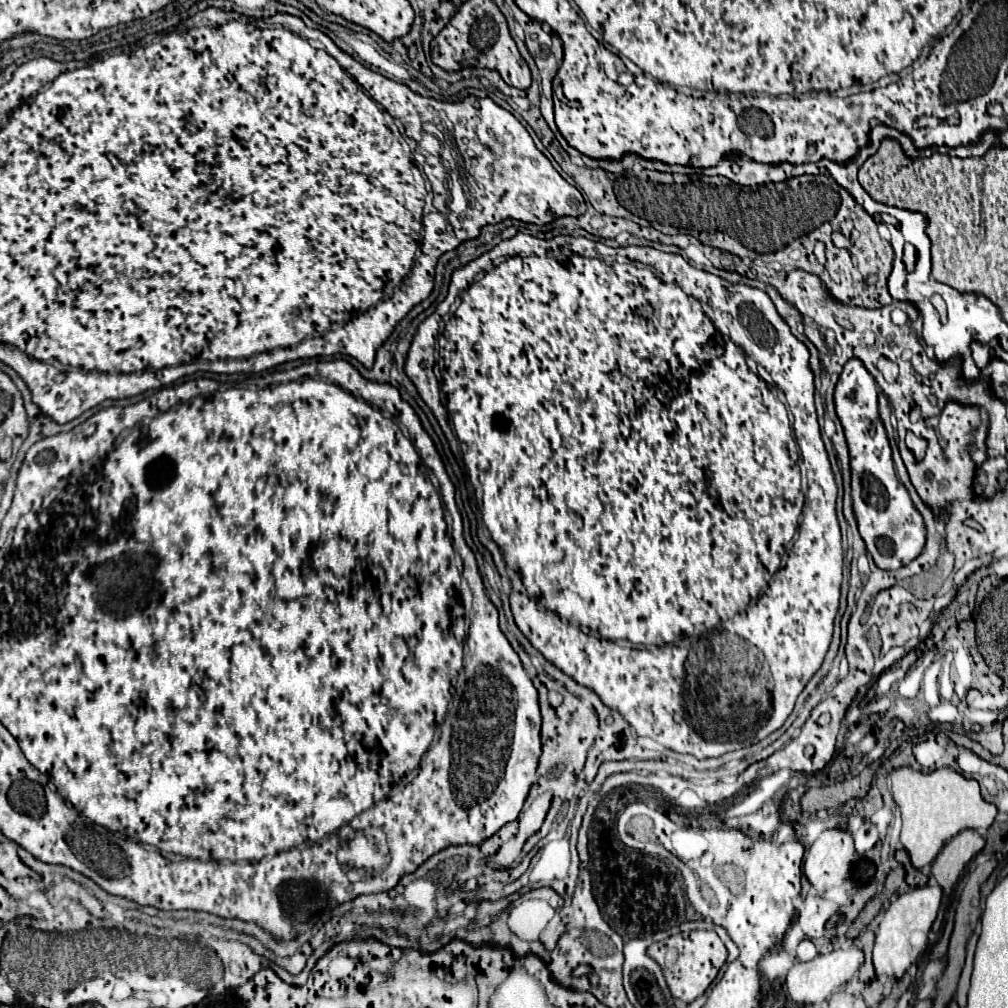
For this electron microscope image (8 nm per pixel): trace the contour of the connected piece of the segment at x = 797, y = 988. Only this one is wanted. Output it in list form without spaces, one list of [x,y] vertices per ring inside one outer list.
[[[850,946],[848,950],[832,950],[828,954],[818,954],[814,960],[810,962],[800,962],[796,964],[790,972],[788,972],[788,978],[786,978],[786,990],[790,994],[790,998],[796,1002],[796,1004],[820,1004],[824,1002],[838,986],[850,982],[856,972],[862,968],[864,964],[864,952],[856,946]]]

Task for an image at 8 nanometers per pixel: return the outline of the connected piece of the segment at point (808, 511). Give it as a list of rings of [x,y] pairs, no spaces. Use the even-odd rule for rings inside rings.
[[[518,232],[518,234],[516,234],[516,236],[514,236],[514,238],[510,238],[510,240],[503,240],[503,241],[502,241],[502,242],[501,242],[501,243],[500,243],[500,244],[498,244],[498,245],[497,245],[497,246],[495,246],[495,247],[494,247],[494,248],[493,248],[493,249],[492,249],[492,250],[491,250],[491,251],[489,251],[489,252],[486,252],[486,253],[484,253],[484,254],[483,254],[483,255],[481,255],[481,256],[480,256],[480,257],[479,257],[479,258],[477,258],[477,259],[475,259],[475,260],[473,260],[473,261],[471,261],[471,262],[469,262],[469,263],[468,263],[468,264],[467,264],[467,265],[466,265],[466,266],[464,266],[464,267],[461,267],[461,268],[458,268],[458,269],[456,269],[456,270],[455,270],[455,271],[454,271],[454,272],[453,272],[453,273],[452,273],[452,277],[451,277],[451,281],[450,281],[450,284],[449,284],[449,288],[448,288],[448,294],[447,294],[447,296],[446,296],[446,298],[445,298],[445,300],[444,300],[444,301],[443,301],[443,302],[441,302],[441,303],[439,303],[439,305],[438,305],[438,306],[437,306],[437,308],[436,308],[436,311],[435,311],[435,312],[434,312],[434,313],[433,313],[433,314],[432,314],[432,315],[430,315],[430,316],[429,316],[429,317],[428,317],[428,318],[426,318],[426,319],[425,319],[425,320],[424,320],[424,321],[423,321],[423,322],[422,322],[422,323],[421,323],[421,324],[420,324],[420,325],[419,325],[419,327],[418,327],[418,329],[417,329],[417,331],[416,331],[416,334],[415,334],[415,336],[414,336],[414,338],[413,338],[413,340],[412,340],[412,342],[411,342],[411,346],[410,346],[410,349],[409,349],[409,350],[408,350],[408,356],[406,356],[406,362],[404,362],[404,372],[406,372],[406,376],[408,376],[408,378],[410,378],[410,380],[412,380],[412,382],[414,382],[414,386],[416,386],[416,388],[418,388],[418,394],[420,394],[420,398],[422,398],[422,400],[424,400],[424,402],[426,402],[426,406],[428,406],[428,408],[430,408],[430,410],[432,410],[432,412],[433,412],[433,414],[434,414],[434,416],[436,416],[436,420],[437,420],[437,421],[438,421],[438,424],[439,424],[439,425],[440,425],[440,427],[441,427],[441,429],[442,429],[442,431],[443,431],[443,433],[444,433],[444,434],[445,434],[445,437],[446,437],[446,439],[447,439],[447,440],[448,440],[448,443],[449,443],[449,446],[450,446],[450,449],[451,449],[451,450],[452,450],[452,453],[453,453],[453,455],[454,455],[454,456],[455,456],[455,458],[458,458],[458,459],[457,459],[457,461],[458,461],[458,462],[459,462],[459,463],[462,463],[462,462],[463,462],[463,460],[462,460],[462,458],[464,458],[464,464],[466,464],[466,468],[468,468],[468,476],[470,476],[470,482],[472,482],[472,486],[474,486],[474,494],[476,494],[476,500],[480,500],[480,502],[482,502],[482,518],[481,518],[481,514],[480,514],[480,511],[479,511],[479,509],[478,509],[478,508],[476,508],[476,510],[477,510],[477,511],[476,511],[476,512],[475,512],[475,513],[476,513],[476,516],[477,516],[477,519],[478,519],[478,530],[477,530],[477,535],[478,535],[478,538],[479,538],[479,540],[480,540],[480,542],[482,542],[482,544],[484,544],[484,546],[486,546],[486,548],[488,548],[488,550],[490,550],[490,554],[491,554],[491,555],[492,555],[492,557],[493,557],[493,560],[494,560],[494,564],[495,564],[495,566],[496,566],[496,568],[497,568],[497,570],[498,570],[498,572],[499,572],[499,573],[500,573],[500,575],[502,575],[502,576],[506,576],[506,564],[508,564],[508,566],[510,566],[510,568],[512,568],[512,570],[514,570],[514,572],[516,572],[516,576],[518,576],[518,578],[520,578],[520,580],[522,580],[522,584],[524,584],[524,588],[526,588],[526,592],[528,592],[528,595],[526,595],[526,594],[523,594],[523,593],[515,593],[515,592],[512,592],[512,593],[511,593],[511,594],[510,594],[510,596],[509,596],[509,602],[510,602],[510,606],[512,606],[512,614],[514,614],[514,622],[516,622],[516,626],[518,626],[518,628],[520,628],[520,630],[522,630],[522,634],[524,634],[524,636],[526,636],[526,638],[528,638],[528,640],[530,640],[530,644],[532,644],[532,646],[534,646],[534,648],[536,648],[536,650],[538,650],[538,652],[540,652],[540,654],[542,654],[542,656],[544,656],[544,658],[546,658],[546,660],[548,660],[548,662],[552,662],[552,664],[554,664],[554,666],[556,666],[556,668],[560,668],[560,670],[562,670],[562,672],[564,672],[564,674],[568,674],[568,676],[570,676],[570,678],[574,678],[574,680],[576,680],[576,682],[578,682],[578,684],[582,684],[582,686],[586,686],[586,688],[590,688],[590,690],[592,690],[592,692],[596,692],[596,694],[598,694],[598,698],[600,698],[600,700],[602,700],[602,702],[604,702],[604,704],[606,704],[606,706],[608,706],[608,708],[614,708],[614,710],[618,710],[618,712],[620,712],[620,714],[622,714],[622,716],[624,716],[624,718],[626,718],[626,720],[628,720],[628,722],[630,722],[630,724],[632,724],[632,726],[634,726],[634,730],[636,730],[636,732],[638,732],[638,736],[648,736],[648,738],[652,738],[652,740],[656,740],[656,742],[658,742],[658,744],[662,744],[662,746],[664,746],[664,748],[668,748],[668,750],[674,750],[674,752],[680,752],[680,754],[692,754],[692,756],[694,756],[694,758],[712,758],[712,756],[720,756],[720,754],[724,754],[724,752],[712,752],[712,750],[714,750],[714,742],[726,742],[726,740],[732,740],[732,742],[734,742],[734,740],[740,740],[740,736],[742,736],[742,732],[744,732],[744,722],[742,722],[742,706],[746,706],[746,704],[748,704],[748,722],[764,722],[764,718],[768,718],[768,714],[770,714],[770,718],[768,718],[768,722],[766,722],[766,724],[764,724],[764,726],[762,726],[762,730],[760,730],[760,732],[758,732],[758,736],[756,736],[756,740],[762,740],[762,738],[766,738],[766,736],[768,736],[768,734],[770,734],[770,732],[774,732],[774,730],[778,730],[778,728],[780,728],[780,726],[782,726],[782,724],[784,724],[784,722],[786,722],[786,718],[788,718],[788,716],[790,716],[790,712],[792,712],[792,708],[794,708],[794,702],[796,702],[796,698],[798,698],[798,694],[800,694],[800,692],[802,692],[802,688],[804,688],[804,686],[806,686],[806,680],[810,680],[810,678],[812,678],[812,676],[814,676],[814,672],[816,672],[816,670],[818,670],[818,668],[820,668],[820,666],[822,666],[822,662],[824,662],[824,656],[826,656],[826,652],[828,652],[828,646],[830,646],[830,640],[832,640],[832,635],[833,635],[833,628],[834,628],[834,620],[835,620],[835,617],[836,617],[836,612],[838,612],[838,607],[839,607],[839,599],[840,599],[840,593],[841,593],[841,584],[842,584],[842,536],[841,536],[841,530],[840,530],[840,526],[839,526],[839,522],[838,522],[838,520],[836,520],[836,480],[834,480],[834,472],[832,472],[832,468],[830,468],[830,460],[828,460],[828,454],[826,454],[826,448],[824,448],[824,442],[822,442],[822,438],[820,438],[820,426],[818,426],[818,416],[816,416],[816,408],[814,408],[814,374],[812,374],[812,370],[810,370],[810,362],[808,362],[808,360],[810,360],[810,352],[808,352],[808,348],[806,348],[806,344],[804,344],[804,342],[800,342],[800,340],[798,340],[798,338],[796,338],[796,336],[794,336],[794,334],[792,334],[792,332],[790,332],[790,326],[788,326],[788,324],[786,324],[786,322],[784,322],[784,320],[782,320],[782,316],[780,316],[780,314],[778,314],[778,310],[776,310],[776,306],[774,306],[774,304],[772,304],[772,300],[770,300],[770,296],[768,296],[768,294],[766,294],[766,292],[762,292],[762,290],[758,290],[758,288],[752,288],[752,286],[748,286],[748,284],[730,284],[730,282],[726,282],[726,280],[720,280],[720,278],[718,278],[718,276],[714,276],[714,274],[710,274],[710,272],[706,272],[706,270],[698,270],[698,268],[694,268],[694,266],[690,266],[690,264],[688,264],[688,262],[686,262],[686,260],[684,260],[684,258],[682,258],[682,256],[680,256],[680,254],[666,254],[666,252],[660,252],[660,250],[656,250],[656,248],[650,248],[650,246],[626,246],[626,248],[610,248],[610,246],[606,246],[606,244],[602,244],[602,242],[592,242],[592,240],[588,240],[588,238],[576,238],[576,236],[554,236],[554,238],[550,238],[550,240],[540,240],[540,238],[534,238],[534,236],[530,236],[530,234],[522,234],[522,232]],[[498,257],[504,257],[504,258],[506,258],[506,260],[504,260],[504,262],[502,262],[502,264],[498,264],[498,266],[493,266],[493,260],[494,260],[494,259],[495,259],[495,258],[498,258]],[[478,272],[484,272],[484,276],[482,276],[482,280],[476,280],[476,282],[474,282],[474,284],[472,284],[472,280],[474,280],[474,276],[476,276],[476,274],[478,274]],[[458,296],[462,296],[462,302],[460,302],[460,306],[458,306],[458,308],[456,308],[456,312],[454,312],[454,314],[452,314],[452,316],[450,316],[450,320],[448,320],[448,326],[444,326],[444,332],[442,332],[442,334],[440,334],[440,338],[438,338],[438,335],[436,335],[436,334],[438,334],[438,329],[439,329],[439,325],[438,325],[438,323],[439,323],[439,320],[440,320],[440,317],[443,317],[443,316],[444,316],[444,315],[445,315],[445,314],[447,314],[447,313],[448,313],[448,312],[449,312],[449,309],[450,309],[450,306],[451,306],[451,305],[452,305],[452,304],[453,304],[453,303],[454,303],[454,301],[455,301],[455,299],[456,299],[456,298],[457,298],[457,297],[458,297]],[[660,360],[664,360],[664,362],[668,362],[668,364],[670,364],[670,368],[672,368],[672,376],[674,376],[674,374],[678,374],[678,376],[682,376],[682,378],[660,378]],[[754,360],[756,360],[756,362],[758,362],[758,364],[762,364],[762,366],[764,366],[764,368],[766,368],[766,370],[768,370],[768,372],[770,372],[770,376],[772,376],[772,380],[774,380],[774,382],[776,382],[776,386],[778,386],[778,388],[780,388],[780,390],[782,390],[782,392],[784,392],[784,396],[786,396],[786,402],[788,402],[788,406],[790,406],[790,412],[792,412],[792,416],[794,416],[794,434],[792,434],[792,428],[790,428],[790,422],[788,422],[788,410],[786,410],[786,406],[784,406],[784,404],[782,404],[782,402],[780,402],[780,400],[778,400],[778,392],[776,392],[776,386],[774,386],[774,384],[768,384],[768,382],[766,382],[766,380],[762,380],[762,378],[760,378],[760,376],[758,376],[758,370],[756,370],[756,366],[758,366],[758,364],[756,364],[756,362],[754,362]],[[436,364],[438,364],[438,368],[440,368],[440,374],[442,374],[442,392],[444,392],[444,398],[446,398],[446,408],[444,408],[444,404],[442,404],[442,398],[440,398],[440,384],[438,384],[438,382],[436,382],[436,376],[434,376],[434,366],[435,366],[435,365],[436,365]],[[730,438],[740,438],[740,448],[738,448],[738,442],[734,442],[734,444],[732,444],[732,442],[726,442],[726,440],[730,440]],[[796,442],[797,442],[797,444],[798,444],[798,446],[800,446],[800,450],[802,450],[802,462],[804,462],[804,468],[806,468],[806,476],[808,476],[808,486],[810,486],[810,490],[808,490],[808,496],[806,496],[806,504],[804,504],[804,494],[802,494],[802,490],[800,490],[800,468],[798,468],[798,452],[796,452],[796,456],[792,456],[792,454],[790,454],[790,448],[796,448]],[[796,528],[798,528],[798,538],[796,538],[796,542],[794,542],[794,546],[792,546],[792,550],[790,550],[790,552],[788,552],[788,560],[786,560],[786,564],[784,564],[784,566],[782,566],[782,568],[780,568],[780,562],[782,562],[782,556],[784,556],[784,554],[786,554],[786,548],[788,548],[788,542],[790,542],[790,540],[792,540],[792,536],[794,536],[794,532],[796,532]],[[742,570],[744,570],[744,572],[746,572],[746,576],[748,576],[748,578],[740,578],[740,574],[742,574]],[[748,580],[754,580],[754,582],[756,582],[756,584],[760,584],[760,588],[762,588],[762,586],[764,586],[764,584],[768,584],[768,582],[770,582],[770,584],[768,584],[768,590],[766,590],[766,594],[764,594],[764,598],[756,598],[756,602],[752,602],[752,590],[748,590]],[[532,598],[536,598],[536,600],[538,600],[538,602],[542,602],[542,604],[544,604],[544,606],[546,606],[546,608],[548,608],[548,610],[540,610],[540,606],[538,606],[538,604],[536,604],[536,600],[532,600]],[[744,602],[752,602],[752,606],[748,606],[748,610],[744,610]],[[558,614],[560,614],[560,616],[561,616],[561,617],[562,617],[562,618],[565,618],[565,619],[567,619],[567,620],[569,620],[569,621],[571,621],[571,620],[572,620],[572,621],[573,621],[573,622],[574,622],[574,623],[575,623],[575,624],[576,624],[576,625],[578,625],[578,626],[579,626],[579,627],[587,627],[587,628],[589,628],[589,629],[591,629],[591,630],[592,630],[592,634],[584,634],[584,630],[576,630],[576,626],[570,626],[570,624],[564,624],[564,620],[562,620],[562,618],[560,618],[560,616],[558,616]],[[724,622],[726,622],[726,630],[730,630],[730,632],[734,632],[734,634],[730,634],[730,632],[726,632],[726,630],[712,630],[712,628],[716,628],[716,626],[720,626],[720,624],[724,624]],[[660,626],[674,626],[674,628],[670,628],[670,630],[668,630],[668,628],[666,628],[666,630],[664,630],[664,632],[662,632],[662,630],[660,630]],[[706,630],[712,630],[712,632],[708,632],[708,634],[704,634],[704,636],[700,636],[700,638],[698,638],[698,640],[696,640],[696,642],[694,642],[694,644],[692,644],[692,650],[690,650],[690,654],[688,654],[688,652],[686,652],[686,650],[682,650],[682,652],[680,652],[680,646],[686,646],[686,648],[690,648],[690,634],[702,634],[702,632],[706,632]],[[682,682],[684,682],[684,706],[686,706],[686,712],[688,712],[688,722],[690,722],[690,726],[692,726],[692,728],[694,728],[694,730],[696,730],[696,732],[698,732],[698,734],[700,734],[700,736],[698,736],[698,734],[696,734],[696,732],[694,732],[694,730],[692,730],[692,728],[690,728],[690,726],[688,726],[688,722],[686,722],[686,720],[684,720],[684,708],[682,708]]]

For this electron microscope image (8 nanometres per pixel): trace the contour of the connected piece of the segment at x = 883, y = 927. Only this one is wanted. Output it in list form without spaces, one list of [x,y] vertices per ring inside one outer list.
[[[922,886],[914,888],[898,898],[894,898],[884,912],[884,918],[876,932],[876,942],[872,951],[872,962],[875,976],[888,976],[892,980],[900,980],[908,968],[918,960],[918,956],[928,946],[928,932],[932,928],[932,922],[936,920],[936,912],[940,908],[942,890],[940,886]]]

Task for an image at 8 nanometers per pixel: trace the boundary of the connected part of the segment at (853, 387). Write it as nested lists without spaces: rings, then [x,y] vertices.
[[[850,358],[844,364],[834,400],[850,448],[852,502],[860,536],[878,568],[896,570],[920,556],[926,542],[926,526],[922,514],[912,504],[908,490],[896,476],[884,424],[874,424],[878,422],[878,384],[858,358]]]

